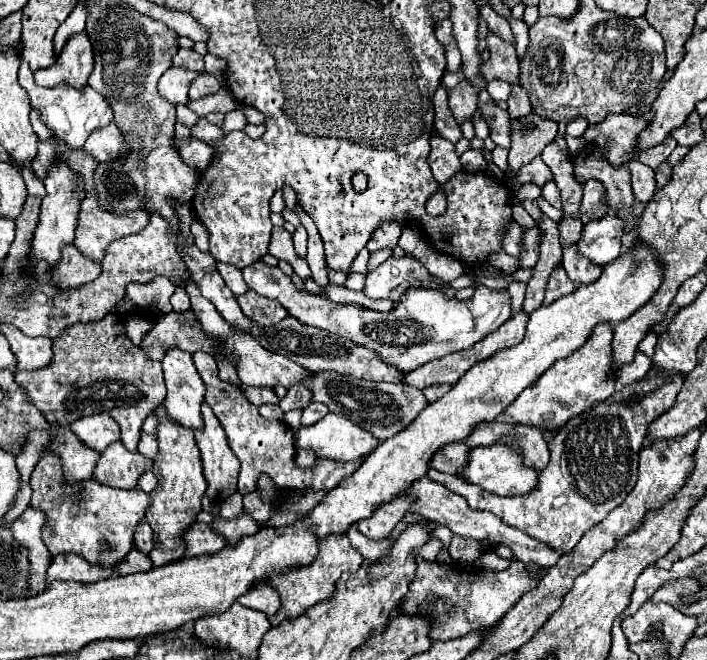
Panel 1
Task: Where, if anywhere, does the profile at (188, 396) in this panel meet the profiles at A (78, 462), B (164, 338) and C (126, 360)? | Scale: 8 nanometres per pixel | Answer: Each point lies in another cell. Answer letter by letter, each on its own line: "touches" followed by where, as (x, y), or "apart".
A: apart
B: touches (176, 347)
C: touches (164, 382)

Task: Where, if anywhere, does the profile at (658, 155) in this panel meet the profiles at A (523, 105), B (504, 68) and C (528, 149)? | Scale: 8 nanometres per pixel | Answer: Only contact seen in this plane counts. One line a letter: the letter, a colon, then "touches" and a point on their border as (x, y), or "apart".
A: apart
B: apart
C: apart

